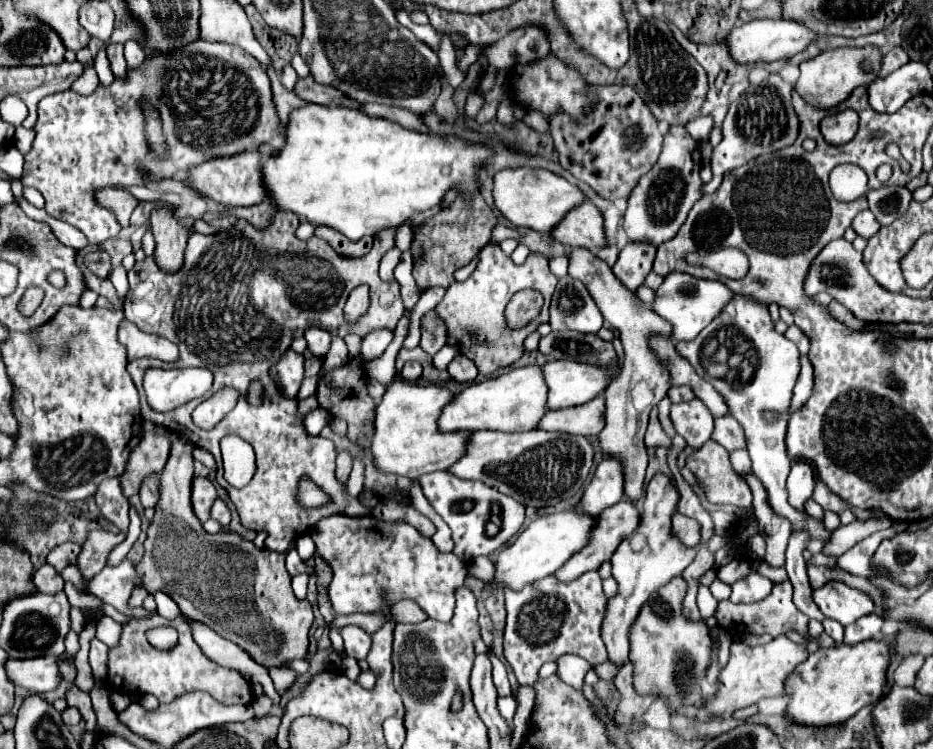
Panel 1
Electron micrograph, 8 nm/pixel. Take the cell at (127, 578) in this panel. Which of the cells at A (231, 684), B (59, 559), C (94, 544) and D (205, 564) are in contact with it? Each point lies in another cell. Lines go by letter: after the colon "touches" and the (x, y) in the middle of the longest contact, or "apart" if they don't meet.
A: touches (147, 617)
B: apart
C: touches (94, 576)
D: touches (139, 574)

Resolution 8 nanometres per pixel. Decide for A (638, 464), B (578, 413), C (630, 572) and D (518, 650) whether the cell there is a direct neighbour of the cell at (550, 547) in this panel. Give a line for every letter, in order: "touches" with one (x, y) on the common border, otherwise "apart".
A: apart
B: apart
C: apart
D: touches (528, 584)

